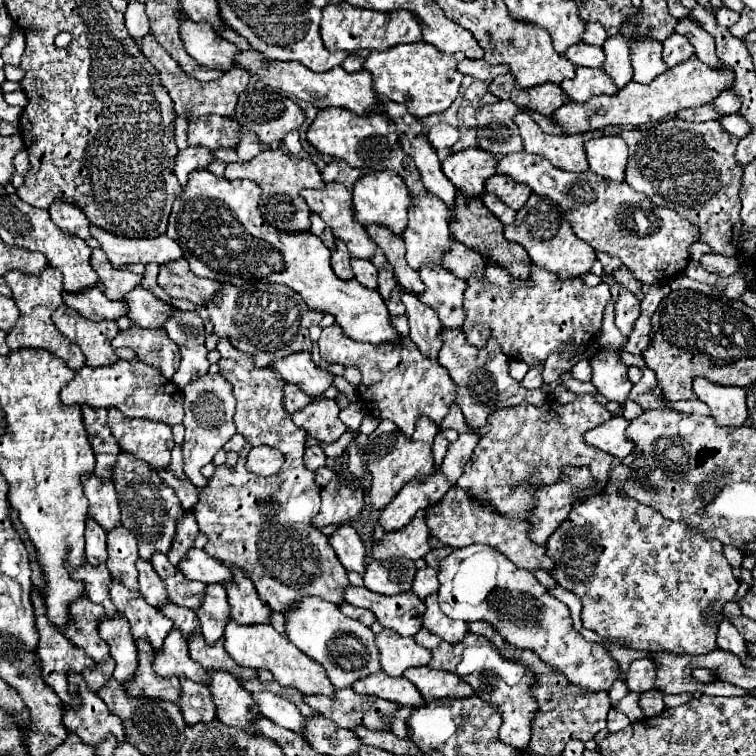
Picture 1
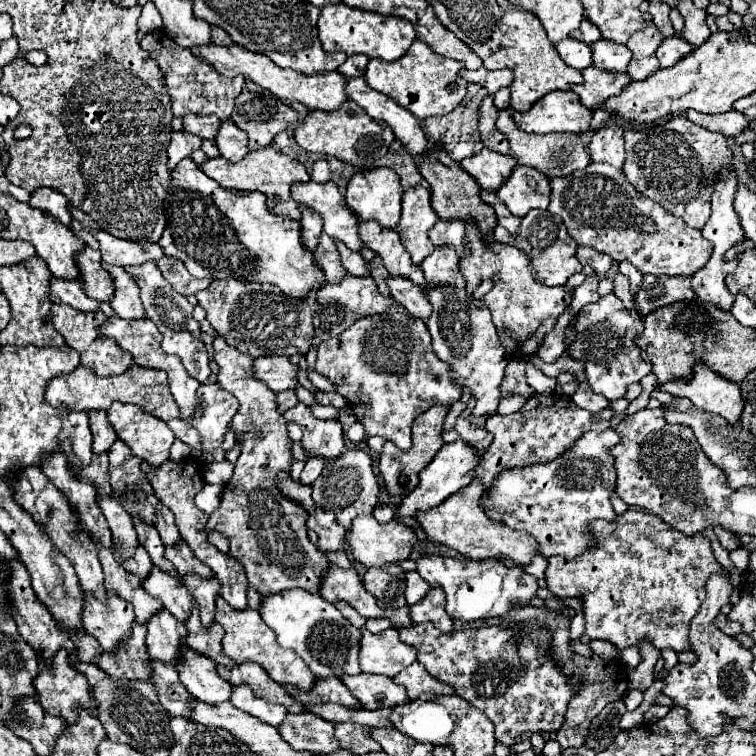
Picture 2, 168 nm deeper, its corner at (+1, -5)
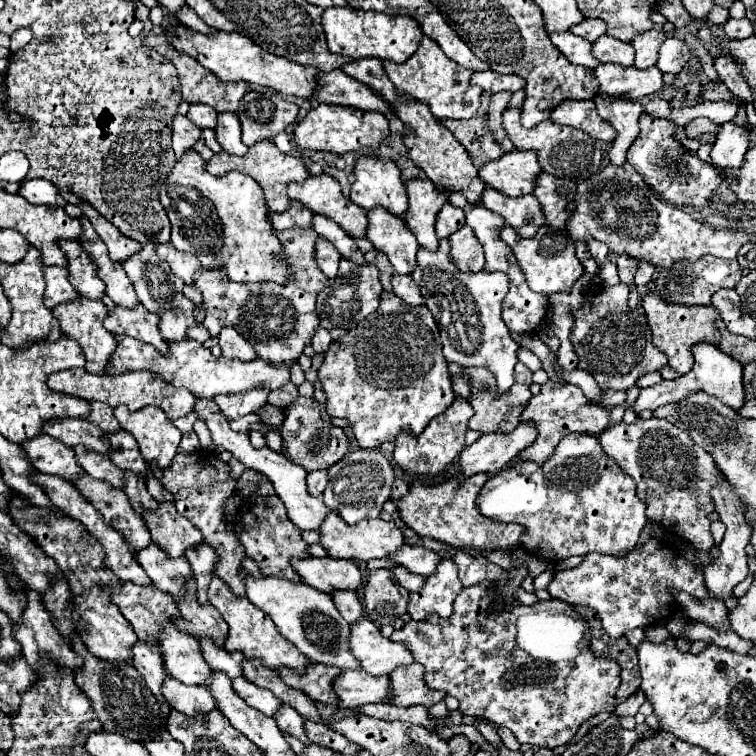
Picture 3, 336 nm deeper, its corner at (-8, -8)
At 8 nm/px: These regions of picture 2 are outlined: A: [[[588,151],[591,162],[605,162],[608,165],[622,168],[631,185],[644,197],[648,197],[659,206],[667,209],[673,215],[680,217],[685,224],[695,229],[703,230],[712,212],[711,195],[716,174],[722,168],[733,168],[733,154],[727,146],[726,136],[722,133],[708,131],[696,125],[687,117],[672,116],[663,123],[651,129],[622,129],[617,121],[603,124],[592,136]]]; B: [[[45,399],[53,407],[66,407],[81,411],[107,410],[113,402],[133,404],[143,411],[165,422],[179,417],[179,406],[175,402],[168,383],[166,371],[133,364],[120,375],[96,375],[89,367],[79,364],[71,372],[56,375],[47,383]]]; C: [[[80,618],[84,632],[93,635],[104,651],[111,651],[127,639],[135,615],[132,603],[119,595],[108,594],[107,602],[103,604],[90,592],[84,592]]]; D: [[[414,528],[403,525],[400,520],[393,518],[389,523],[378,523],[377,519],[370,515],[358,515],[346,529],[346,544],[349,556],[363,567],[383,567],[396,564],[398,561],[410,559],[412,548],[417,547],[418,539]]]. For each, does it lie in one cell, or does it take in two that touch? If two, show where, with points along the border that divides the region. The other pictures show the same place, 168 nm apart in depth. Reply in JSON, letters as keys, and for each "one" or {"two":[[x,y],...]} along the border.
{"A":{"two":[[624,129],[623,146],[625,156],[622,167]]},"B":"one","C":"one","D":"one"}

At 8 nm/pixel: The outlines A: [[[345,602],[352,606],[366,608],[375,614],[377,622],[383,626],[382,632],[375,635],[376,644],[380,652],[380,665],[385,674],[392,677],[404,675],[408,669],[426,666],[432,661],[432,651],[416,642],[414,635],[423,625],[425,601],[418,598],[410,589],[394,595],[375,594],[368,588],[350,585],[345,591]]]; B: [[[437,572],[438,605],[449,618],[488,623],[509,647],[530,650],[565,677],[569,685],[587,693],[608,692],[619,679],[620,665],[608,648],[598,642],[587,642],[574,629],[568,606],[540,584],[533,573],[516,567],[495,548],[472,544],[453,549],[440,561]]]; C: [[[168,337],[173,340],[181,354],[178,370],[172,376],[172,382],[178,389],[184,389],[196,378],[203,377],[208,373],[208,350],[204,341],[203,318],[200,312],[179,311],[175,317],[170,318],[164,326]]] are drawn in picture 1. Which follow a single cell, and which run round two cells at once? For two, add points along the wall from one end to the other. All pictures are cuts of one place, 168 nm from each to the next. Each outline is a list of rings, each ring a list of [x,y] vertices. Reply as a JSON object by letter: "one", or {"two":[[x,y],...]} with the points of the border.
{"A":{"two":[[384,629],[391,629],[404,636],[413,636]]},"B":"one","C":"one"}

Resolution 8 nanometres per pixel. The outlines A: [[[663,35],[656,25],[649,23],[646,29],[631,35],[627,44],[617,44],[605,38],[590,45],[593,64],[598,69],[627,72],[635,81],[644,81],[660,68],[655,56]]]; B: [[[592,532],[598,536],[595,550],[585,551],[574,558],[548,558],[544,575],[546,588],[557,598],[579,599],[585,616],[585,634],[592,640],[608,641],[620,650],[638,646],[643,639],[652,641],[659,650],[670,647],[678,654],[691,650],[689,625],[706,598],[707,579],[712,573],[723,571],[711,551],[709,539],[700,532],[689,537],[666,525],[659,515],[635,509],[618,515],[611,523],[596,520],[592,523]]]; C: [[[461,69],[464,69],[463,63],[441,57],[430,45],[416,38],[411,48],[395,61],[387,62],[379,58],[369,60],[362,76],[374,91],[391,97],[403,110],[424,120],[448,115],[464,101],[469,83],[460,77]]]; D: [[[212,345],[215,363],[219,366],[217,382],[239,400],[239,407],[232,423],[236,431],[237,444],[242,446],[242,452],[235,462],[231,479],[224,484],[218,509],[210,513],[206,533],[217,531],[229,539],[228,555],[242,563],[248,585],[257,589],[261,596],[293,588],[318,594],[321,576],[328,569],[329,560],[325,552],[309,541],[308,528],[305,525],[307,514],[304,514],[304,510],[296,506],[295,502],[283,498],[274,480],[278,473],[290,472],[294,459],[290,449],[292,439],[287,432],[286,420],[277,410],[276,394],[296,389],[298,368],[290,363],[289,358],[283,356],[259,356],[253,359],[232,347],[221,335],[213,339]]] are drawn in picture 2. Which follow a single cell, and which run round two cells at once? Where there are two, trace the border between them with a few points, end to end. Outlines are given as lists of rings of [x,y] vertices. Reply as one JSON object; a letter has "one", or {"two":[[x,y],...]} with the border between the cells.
{"A":{"two":[[626,44],[631,54],[626,67],[627,71]]},"B":"one","C":"one","D":{"two":[[254,359],[251,362],[251,375],[261,381],[275,394]]}}

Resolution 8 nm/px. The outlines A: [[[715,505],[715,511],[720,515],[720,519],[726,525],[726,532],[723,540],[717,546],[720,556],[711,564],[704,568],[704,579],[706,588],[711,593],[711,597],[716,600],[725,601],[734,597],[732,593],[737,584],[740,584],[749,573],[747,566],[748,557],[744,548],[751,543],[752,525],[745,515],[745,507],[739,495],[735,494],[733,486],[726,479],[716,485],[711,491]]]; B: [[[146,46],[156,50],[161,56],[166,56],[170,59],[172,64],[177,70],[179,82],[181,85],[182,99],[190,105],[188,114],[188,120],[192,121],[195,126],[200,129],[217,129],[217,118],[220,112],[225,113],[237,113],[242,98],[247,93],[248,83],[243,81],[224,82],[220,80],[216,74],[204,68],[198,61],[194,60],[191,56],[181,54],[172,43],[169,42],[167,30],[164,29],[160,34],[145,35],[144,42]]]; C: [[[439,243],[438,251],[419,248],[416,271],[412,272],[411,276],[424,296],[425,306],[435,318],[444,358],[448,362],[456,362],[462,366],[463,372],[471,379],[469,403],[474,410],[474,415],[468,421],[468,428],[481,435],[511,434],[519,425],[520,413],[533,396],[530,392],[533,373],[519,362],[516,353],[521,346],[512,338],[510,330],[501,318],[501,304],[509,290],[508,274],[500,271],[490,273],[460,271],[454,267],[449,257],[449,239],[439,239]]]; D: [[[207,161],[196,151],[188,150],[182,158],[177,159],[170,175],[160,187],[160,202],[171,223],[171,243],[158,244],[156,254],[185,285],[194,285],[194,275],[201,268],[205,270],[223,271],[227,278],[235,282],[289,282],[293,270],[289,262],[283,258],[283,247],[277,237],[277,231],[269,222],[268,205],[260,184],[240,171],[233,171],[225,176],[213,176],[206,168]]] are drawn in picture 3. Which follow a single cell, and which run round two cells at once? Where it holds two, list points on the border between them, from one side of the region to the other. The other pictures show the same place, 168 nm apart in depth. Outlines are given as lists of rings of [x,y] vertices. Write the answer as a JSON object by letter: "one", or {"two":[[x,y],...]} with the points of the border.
{"A":"one","B":{"two":[[190,105],[192,103],[204,102],[219,112]]},"C":{"two":[[518,361],[513,369],[511,385],[496,395],[493,376],[486,368],[463,369]]},"D":{"two":[[171,242],[176,249],[193,253],[201,267]]}}

